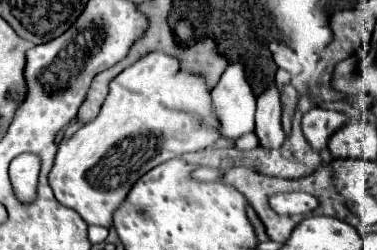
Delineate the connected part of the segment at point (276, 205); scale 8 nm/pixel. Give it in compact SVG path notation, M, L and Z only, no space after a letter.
M275 193L269 197L269 207L277 215L307 215L317 207L317 199L309 193Z

